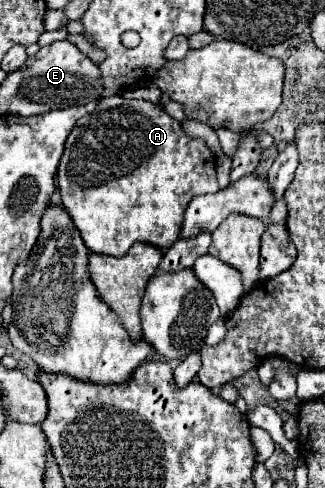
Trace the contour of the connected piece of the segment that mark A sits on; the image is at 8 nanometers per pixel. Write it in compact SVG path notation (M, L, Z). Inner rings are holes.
M120 94L116 96L110 96L110 98L104 98L96 110L92 114L86 114L82 116L78 122L76 122L76 128L72 130L72 134L68 136L66 144L64 144L64 154L60 158L60 164L58 164L58 172L56 172L56 180L58 180L58 188L62 192L62 204L64 208L70 212L76 228L80 230L82 234L82 240L84 244L90 248L90 252L96 252L96 254L108 254L108 256L124 256L130 246L134 242L148 242L156 248L162 248L162 250L168 250L180 236L180 230L182 230L182 220L184 220L184 212L186 212L186 206L190 204L190 200L194 196L200 196L200 194L212 194L212 192L218 192L220 186L216 182L216 158L214 154L210 152L210 148L206 146L206 142L202 138L192 138L188 136L184 130L182 130L182 124L178 120L174 120L170 114L166 114L160 106L156 106L154 102L148 102L148 100L128 100L128 98L122 98Z

